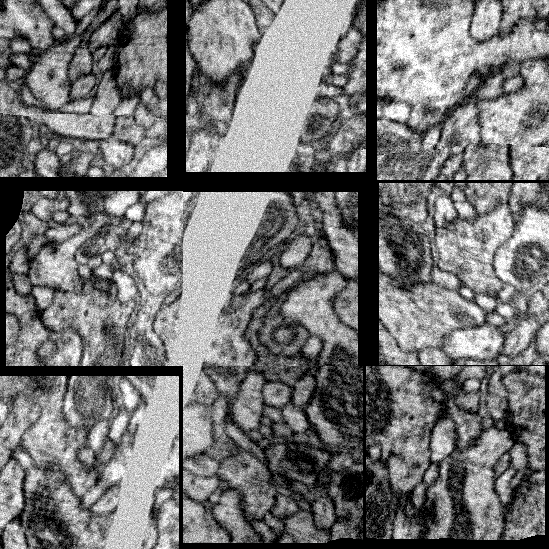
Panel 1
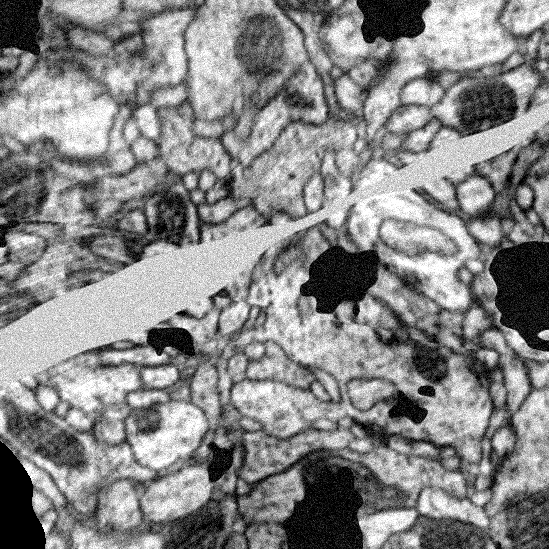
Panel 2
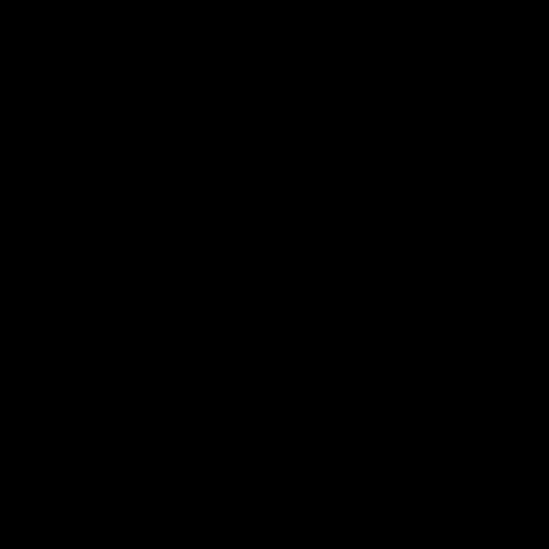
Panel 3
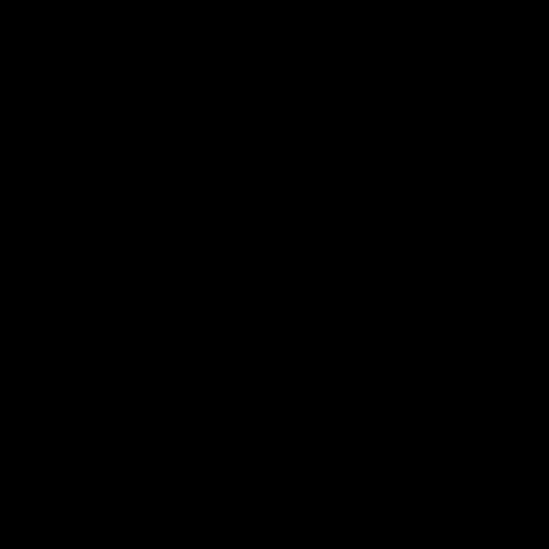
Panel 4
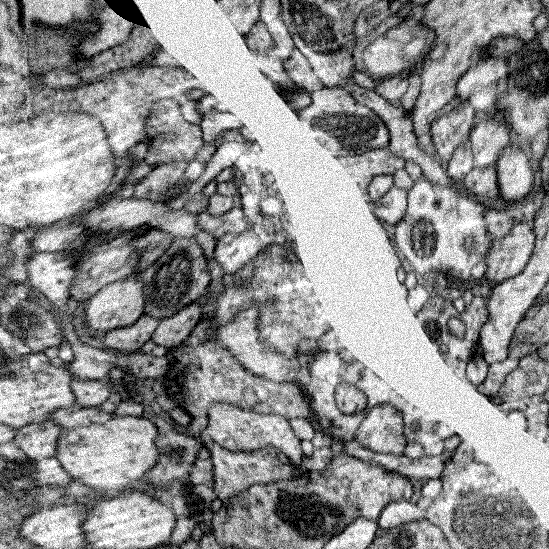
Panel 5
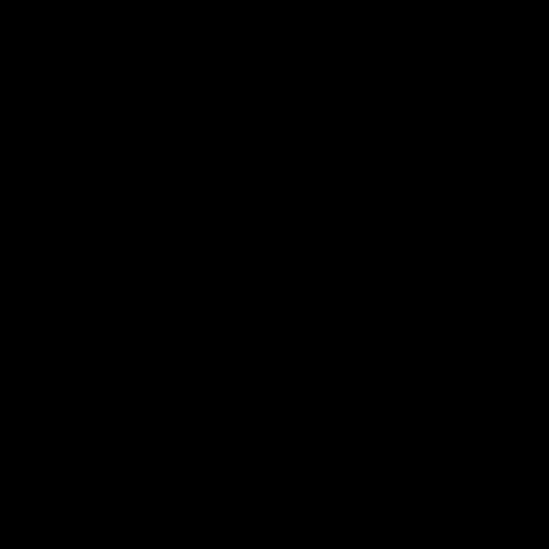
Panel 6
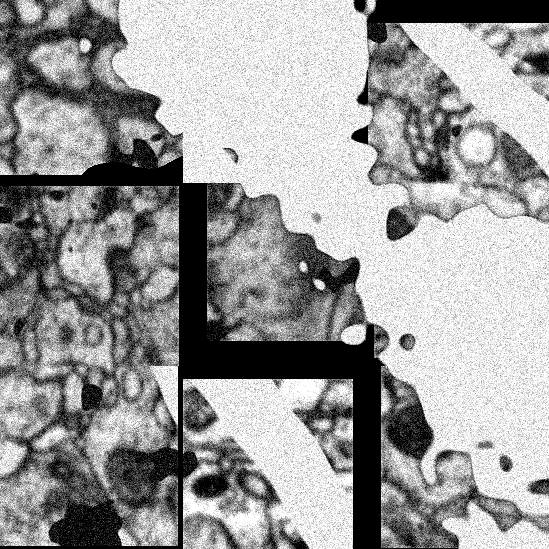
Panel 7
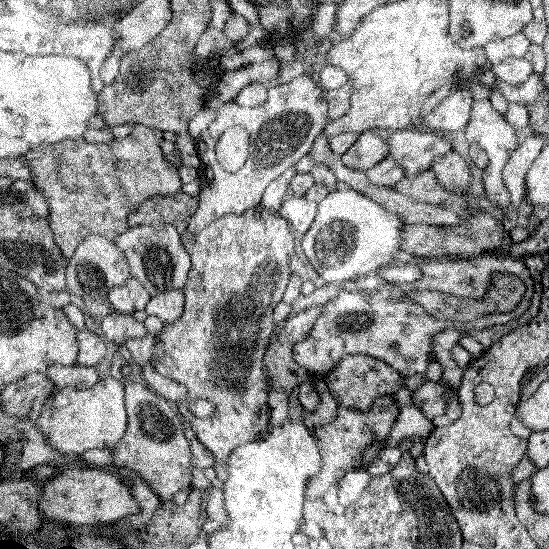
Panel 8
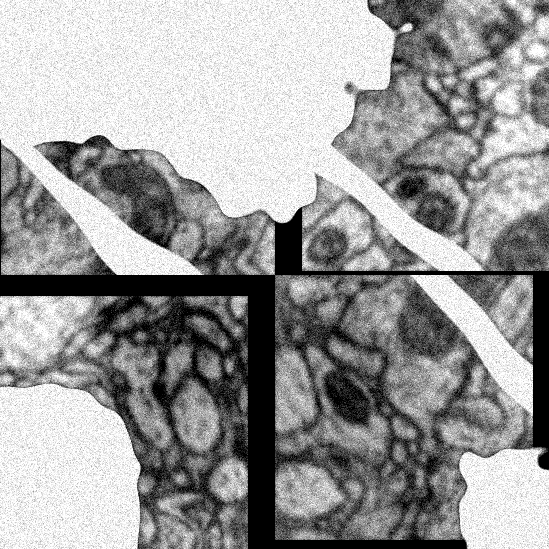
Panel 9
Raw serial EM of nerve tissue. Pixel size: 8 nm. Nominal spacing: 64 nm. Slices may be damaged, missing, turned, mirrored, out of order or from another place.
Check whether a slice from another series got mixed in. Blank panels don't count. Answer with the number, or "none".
1

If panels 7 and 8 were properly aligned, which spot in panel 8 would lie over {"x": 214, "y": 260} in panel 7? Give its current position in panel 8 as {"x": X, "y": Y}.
{"x": 169, "y": 335}

